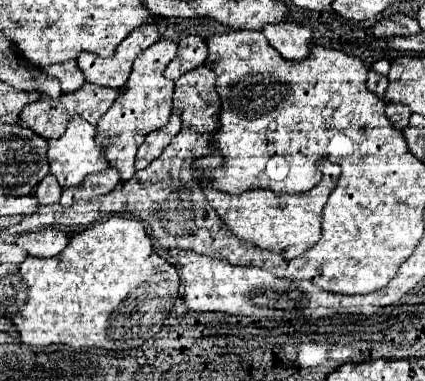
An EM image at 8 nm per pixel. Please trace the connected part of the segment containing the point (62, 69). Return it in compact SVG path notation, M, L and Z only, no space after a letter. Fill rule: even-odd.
M76 60L62 62L58 66L48 66L48 68L44 68L44 72L50 74L52 78L58 78L60 84L62 84L62 92L66 92L66 94L78 90L86 82L82 70L78 70Z

